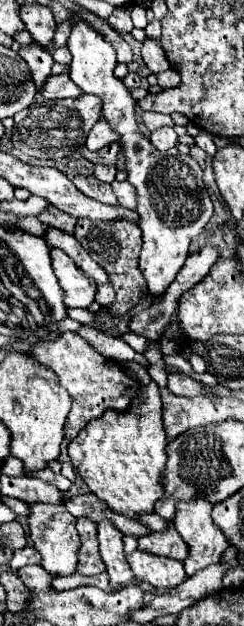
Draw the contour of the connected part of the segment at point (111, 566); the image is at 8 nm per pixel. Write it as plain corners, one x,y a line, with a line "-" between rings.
102,521
98,523
98,543
100,543
100,557
110,575
110,587
118,591
134,579
134,573
130,571
126,555
122,551
122,535
112,523

